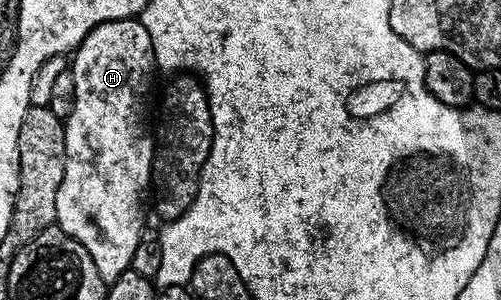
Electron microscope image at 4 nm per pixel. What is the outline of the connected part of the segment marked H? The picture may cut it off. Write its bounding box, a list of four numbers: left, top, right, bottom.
[56,18,154,284]

